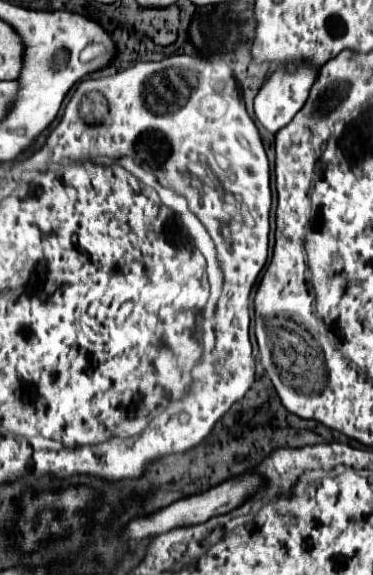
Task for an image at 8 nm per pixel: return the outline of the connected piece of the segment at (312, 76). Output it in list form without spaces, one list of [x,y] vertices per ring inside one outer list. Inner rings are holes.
[[[278,68],[260,88],[258,96],[254,98],[254,112],[258,122],[270,130],[270,132],[278,132],[280,128],[284,128],[286,124],[290,124],[292,116],[304,106],[308,92],[318,76],[320,68],[298,68],[298,72],[286,72],[286,68]]]

